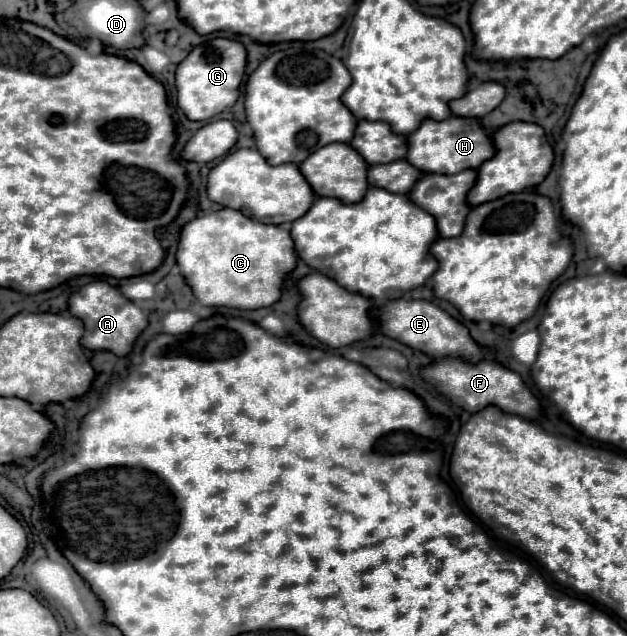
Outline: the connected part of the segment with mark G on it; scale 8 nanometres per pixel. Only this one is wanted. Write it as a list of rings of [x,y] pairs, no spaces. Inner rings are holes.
[[[212,39],[196,45],[188,57],[176,67],[176,95],[178,107],[190,121],[206,121],[226,109],[238,99],[238,89],[244,79],[246,51],[242,43],[230,39]]]

